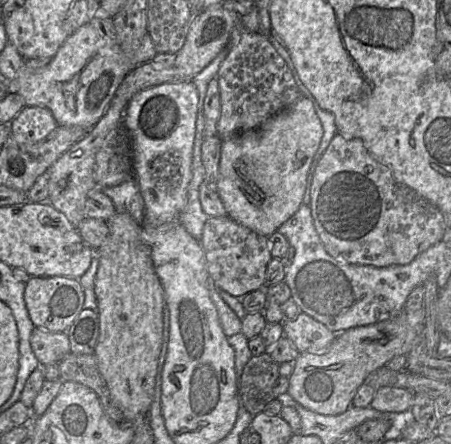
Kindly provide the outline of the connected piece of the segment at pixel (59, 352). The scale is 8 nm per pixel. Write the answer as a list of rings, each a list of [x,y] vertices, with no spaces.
[[[34,327],[30,344],[40,365],[59,363],[71,353],[70,341],[66,332],[49,332]]]

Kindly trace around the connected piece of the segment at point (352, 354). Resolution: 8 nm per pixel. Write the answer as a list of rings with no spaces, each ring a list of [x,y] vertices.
[[[403,310],[396,317],[367,326],[350,328],[337,334],[322,354],[299,353],[289,376],[287,395],[291,400],[322,415],[339,415],[351,405],[359,387],[375,370],[398,355],[407,355],[415,340],[415,330]]]

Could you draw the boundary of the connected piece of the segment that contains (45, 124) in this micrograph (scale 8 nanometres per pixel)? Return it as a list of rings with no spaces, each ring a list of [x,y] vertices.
[[[40,106],[23,107],[9,124],[16,138],[31,142],[44,139],[59,127],[51,111]]]

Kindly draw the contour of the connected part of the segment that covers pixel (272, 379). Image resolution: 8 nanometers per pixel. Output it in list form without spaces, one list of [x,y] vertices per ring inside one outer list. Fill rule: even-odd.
[[[268,352],[252,356],[238,383],[240,404],[253,416],[263,412],[274,398],[273,386],[280,377],[279,364]]]

